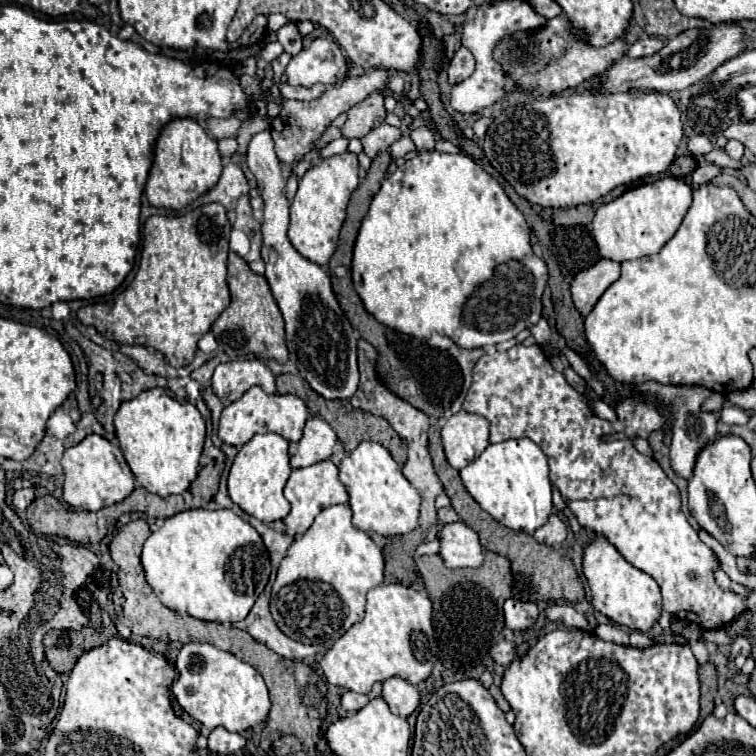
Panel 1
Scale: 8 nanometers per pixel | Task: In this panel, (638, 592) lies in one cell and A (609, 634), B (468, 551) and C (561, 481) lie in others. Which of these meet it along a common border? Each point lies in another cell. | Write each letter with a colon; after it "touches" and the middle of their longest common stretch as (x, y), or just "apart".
A: touches (620, 625)
B: apart
C: touches (632, 565)

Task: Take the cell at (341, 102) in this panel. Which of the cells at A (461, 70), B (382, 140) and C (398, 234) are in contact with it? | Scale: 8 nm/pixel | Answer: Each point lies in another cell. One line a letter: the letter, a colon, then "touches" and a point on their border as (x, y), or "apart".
A: apart
B: apart
C: apart

